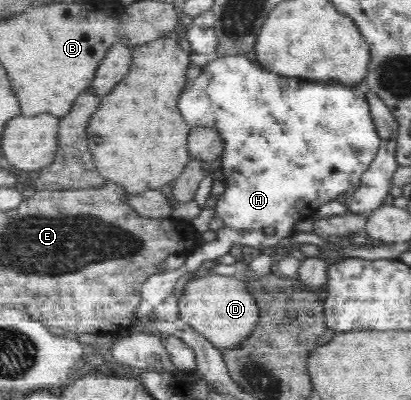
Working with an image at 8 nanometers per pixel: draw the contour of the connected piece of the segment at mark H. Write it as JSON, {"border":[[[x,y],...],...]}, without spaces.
{"border":[[[241,55],[232,57],[212,57],[203,69],[201,69],[201,73],[196,78],[189,79],[189,83],[185,87],[184,92],[185,94],[180,98],[181,102],[179,102],[179,110],[181,110],[181,114],[185,116],[185,120],[187,120],[187,122],[189,122],[193,127],[216,127],[217,131],[221,133],[221,137],[225,138],[225,150],[222,153],[222,165],[220,169],[222,170],[223,182],[226,184],[226,190],[223,194],[217,197],[216,207],[214,208],[221,220],[223,220],[223,226],[216,230],[218,239],[211,243],[203,242],[202,246],[199,247],[199,250],[195,250],[195,252],[186,256],[186,262],[183,266],[177,269],[165,270],[158,272],[157,274],[152,274],[144,282],[144,285],[141,288],[141,306],[138,306],[138,311],[136,312],[137,321],[133,324],[132,328],[129,329],[131,334],[134,332],[133,329],[137,325],[144,324],[145,316],[147,316],[153,308],[159,306],[161,302],[173,294],[173,288],[175,288],[177,280],[179,280],[183,274],[194,272],[203,266],[205,261],[215,261],[216,259],[228,254],[232,246],[235,244],[240,244],[241,246],[252,246],[262,251],[271,251],[282,246],[286,242],[287,238],[294,233],[293,224],[295,224],[297,220],[311,217],[312,213],[316,208],[319,208],[323,202],[327,202],[327,200],[331,199],[342,198],[343,194],[345,194],[348,189],[355,189],[359,186],[363,172],[369,168],[369,165],[375,159],[375,156],[377,156],[377,152],[379,152],[379,148],[383,142],[382,138],[377,135],[372,110],[370,109],[370,104],[366,97],[367,90],[362,86],[362,84],[325,84],[325,82],[302,80],[297,77],[282,77],[274,72],[265,70],[258,63],[249,61],[245,55]]]}

